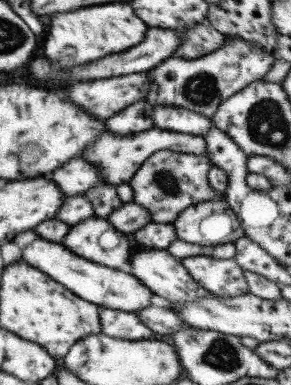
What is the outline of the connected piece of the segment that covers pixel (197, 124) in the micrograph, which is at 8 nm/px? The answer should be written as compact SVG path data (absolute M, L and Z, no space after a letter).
M157 106L152 117L157 128L171 132L205 136L211 126L212 120L203 114L173 106Z

